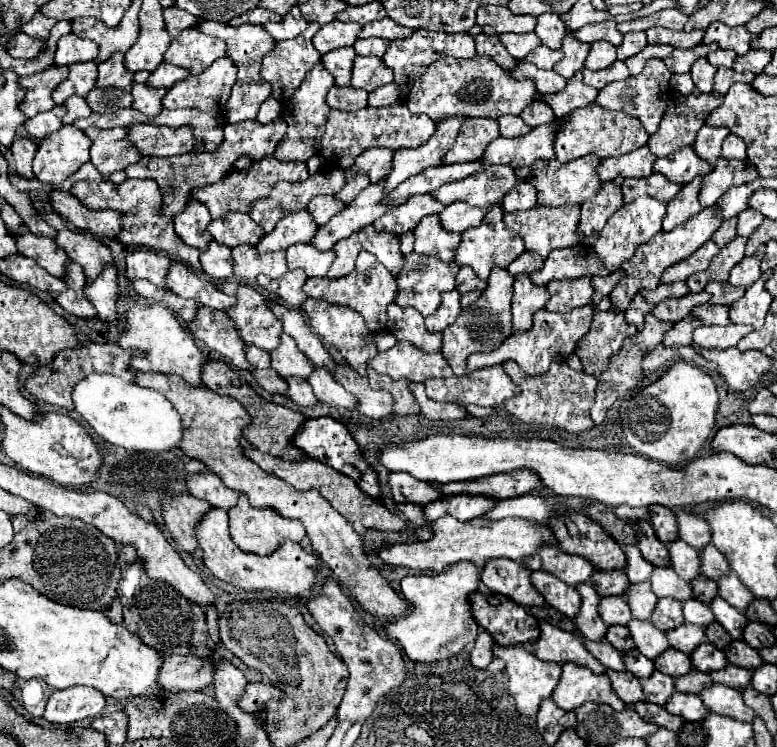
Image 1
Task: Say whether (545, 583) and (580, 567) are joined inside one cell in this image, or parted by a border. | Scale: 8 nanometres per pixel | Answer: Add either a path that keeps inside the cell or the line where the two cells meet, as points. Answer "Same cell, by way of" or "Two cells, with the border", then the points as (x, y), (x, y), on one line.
Two cells, with the border (532, 571), (549, 572), (558, 580), (561, 580), (566, 584), (571, 584), (572, 586), (576, 587)

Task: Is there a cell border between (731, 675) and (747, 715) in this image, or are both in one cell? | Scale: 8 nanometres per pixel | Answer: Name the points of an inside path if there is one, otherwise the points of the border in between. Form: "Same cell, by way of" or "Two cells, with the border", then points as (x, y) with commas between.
Two cells, with the border (715, 683), (724, 684), (724, 686), (735, 688), (736, 690), (738, 690), (738, 692), (742, 693)

